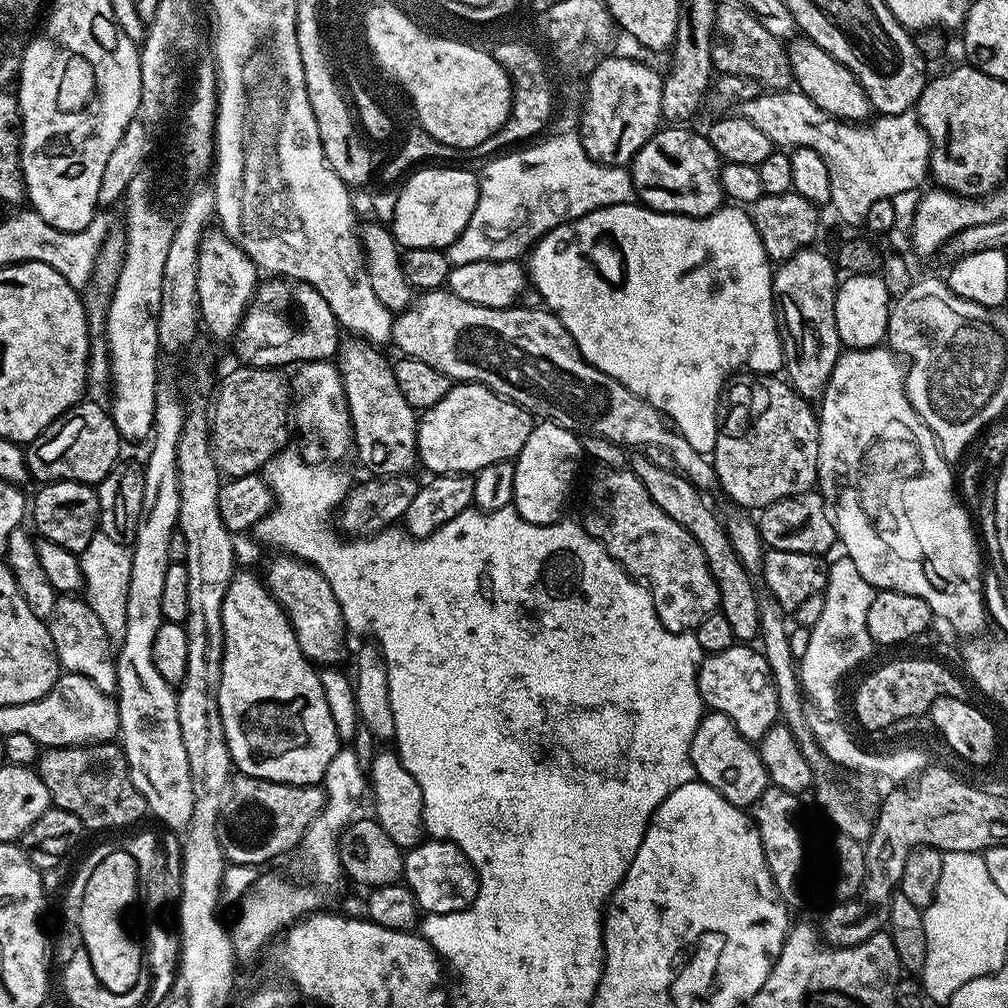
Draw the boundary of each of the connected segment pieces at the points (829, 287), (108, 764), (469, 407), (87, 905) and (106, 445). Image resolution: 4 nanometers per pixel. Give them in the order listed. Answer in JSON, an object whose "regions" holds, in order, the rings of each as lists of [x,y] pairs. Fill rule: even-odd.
{"regions":[[[[816,246],[804,247],[788,260],[783,261],[772,274],[772,294],[778,305],[778,316],[782,321],[784,341],[783,375],[802,398],[809,402],[821,399],[828,385],[830,374],[838,362],[842,345],[835,326],[835,298],[838,289],[837,265],[831,255],[819,252]]],[[[119,743],[75,744],[69,748],[50,748],[41,751],[38,771],[42,782],[46,782],[46,790],[50,794],[52,804],[62,810],[70,810],[70,814],[78,814],[85,829],[124,828],[127,824],[134,823],[140,815],[145,815],[144,799],[142,794],[138,794],[136,781],[130,778],[124,750]]],[[[456,382],[446,394],[446,398],[442,398],[442,402],[434,402],[434,406],[419,413],[416,425],[416,454],[419,463],[429,468],[429,473],[475,474],[494,462],[515,461],[522,446],[526,446],[526,438],[530,438],[533,423],[532,413],[512,400],[506,400],[498,393],[491,392],[486,385]]],[[[125,850],[110,851],[105,859],[94,869],[90,882],[86,885],[86,896],[82,903],[81,938],[83,948],[90,954],[90,963],[94,966],[94,974],[98,974],[98,982],[111,992],[132,992],[140,980],[140,948],[128,929],[128,911],[132,903],[137,903],[140,886],[140,872],[136,860]]],[[[85,398],[64,413],[42,434],[38,434],[26,445],[28,474],[41,485],[53,484],[55,480],[77,480],[80,484],[98,486],[110,474],[110,470],[121,459],[122,441],[112,421],[111,411],[91,398]]]]}

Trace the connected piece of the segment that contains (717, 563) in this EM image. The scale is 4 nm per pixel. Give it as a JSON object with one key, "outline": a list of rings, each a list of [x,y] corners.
{"outline":[[[636,454],[631,457],[630,470],[646,486],[646,494],[654,498],[658,510],[662,510],[682,530],[686,530],[702,546],[702,554],[706,554],[706,562],[710,566],[710,574],[714,574],[714,582],[718,586],[720,595],[719,612],[726,614],[730,626],[734,630],[737,641],[752,642],[760,635],[760,602],[761,593],[756,593],[756,584],[753,573],[749,572],[746,566],[734,554],[734,546],[730,546],[727,527],[716,517],[712,504],[707,500],[705,493],[696,485],[689,482],[676,468],[662,470],[662,466],[654,466],[650,458],[643,454]]]}

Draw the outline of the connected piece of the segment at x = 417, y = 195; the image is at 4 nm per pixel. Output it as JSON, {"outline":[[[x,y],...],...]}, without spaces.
{"outline":[[[424,166],[421,172],[413,171],[403,181],[404,189],[396,196],[396,205],[392,208],[390,231],[401,249],[438,248],[447,250],[466,230],[474,206],[478,206],[480,181],[477,173],[467,172],[456,166]]]}

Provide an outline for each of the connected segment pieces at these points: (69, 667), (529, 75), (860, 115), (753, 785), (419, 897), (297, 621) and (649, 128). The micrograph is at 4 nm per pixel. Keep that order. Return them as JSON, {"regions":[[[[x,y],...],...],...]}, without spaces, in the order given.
{"regions":[[[[64,594],[57,599],[56,608],[52,615],[46,621],[48,625],[48,633],[54,642],[54,650],[56,657],[60,660],[60,667],[64,672],[77,672],[86,678],[90,678],[90,682],[94,682],[94,686],[98,686],[98,690],[109,694],[116,692],[116,661],[110,658],[110,641],[106,630],[102,630],[102,622],[98,622],[98,614],[94,614],[94,610],[89,606],[87,599],[81,598],[76,594]]],[[[504,40],[497,48],[491,49],[492,57],[506,70],[506,74],[512,83],[512,109],[508,115],[508,120],[486,142],[478,142],[478,146],[463,149],[463,159],[480,160],[495,157],[505,150],[511,149],[515,140],[528,142],[539,137],[544,127],[552,120],[552,111],[556,108],[556,96],[552,93],[552,80],[548,77],[548,68],[544,65],[544,60],[540,57],[540,52],[536,48],[531,48],[528,44],[523,44],[520,40]]],[[[796,38],[787,45],[787,50],[795,87],[810,98],[818,110],[826,110],[826,114],[849,122],[864,122],[873,115],[874,109],[860,79],[829,52],[822,50],[822,46],[807,38]]],[[[708,710],[700,719],[692,743],[692,764],[696,768],[696,776],[703,784],[718,790],[718,794],[745,810],[759,804],[770,786],[759,747],[744,738],[734,722],[730,722],[730,718],[721,712]]],[[[425,838],[413,848],[403,853],[404,872],[403,883],[414,894],[421,913],[424,914],[450,914],[451,912],[463,912],[471,906],[478,894],[479,878],[476,877],[476,869],[449,840],[434,840]]],[[[287,554],[276,555],[280,556],[273,558],[266,575],[268,591],[284,607],[302,654],[316,666],[339,665],[339,660],[344,656],[346,629],[338,598],[334,598],[330,582],[326,582],[324,575],[313,564]]],[[[608,56],[586,77],[588,93],[580,116],[578,135],[586,154],[600,164],[631,165],[646,142],[661,127],[662,86],[664,77],[640,60]]]]}

